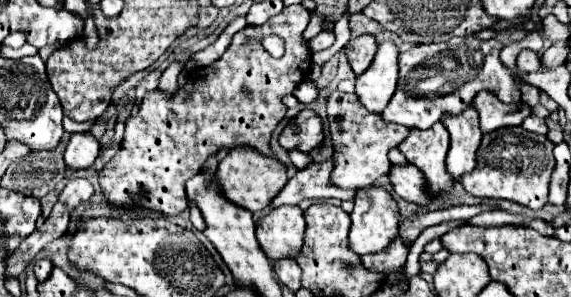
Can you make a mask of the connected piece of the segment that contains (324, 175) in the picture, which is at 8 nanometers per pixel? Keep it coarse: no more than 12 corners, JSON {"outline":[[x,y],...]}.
{"outline":[[332,159],[300,169],[272,207],[302,199],[354,201],[356,190],[330,183]]}

